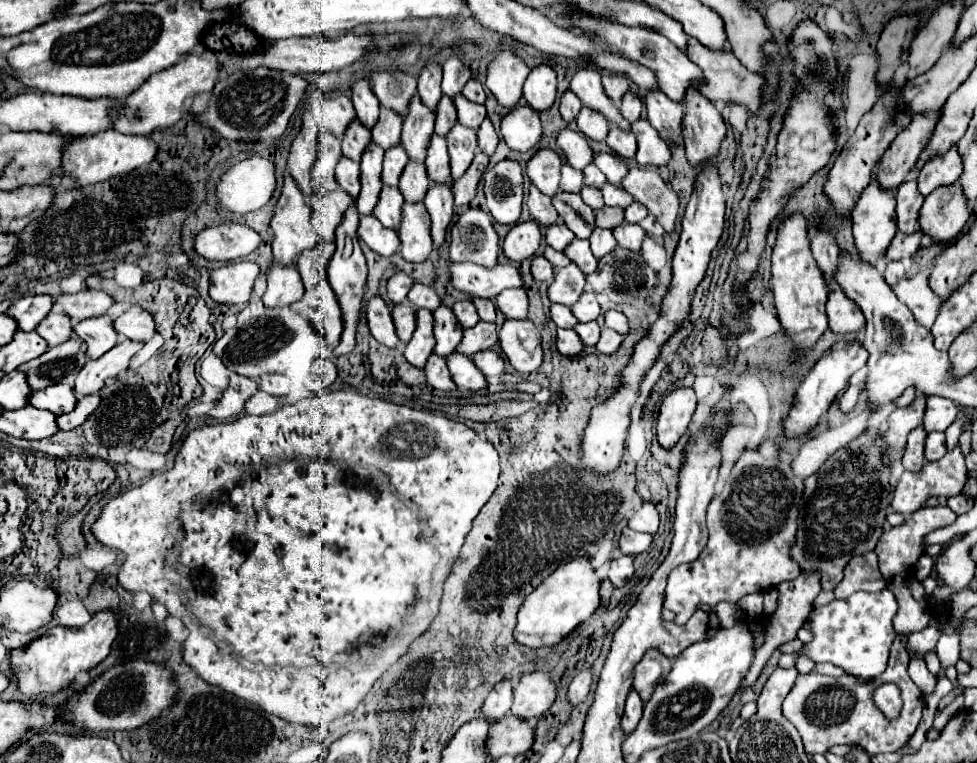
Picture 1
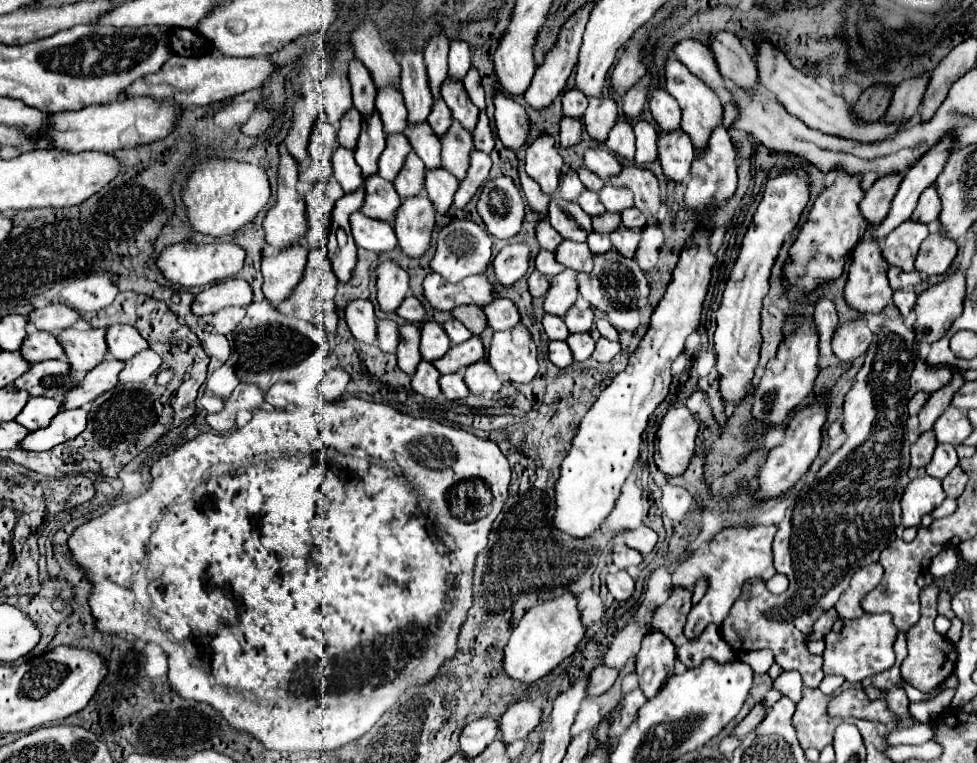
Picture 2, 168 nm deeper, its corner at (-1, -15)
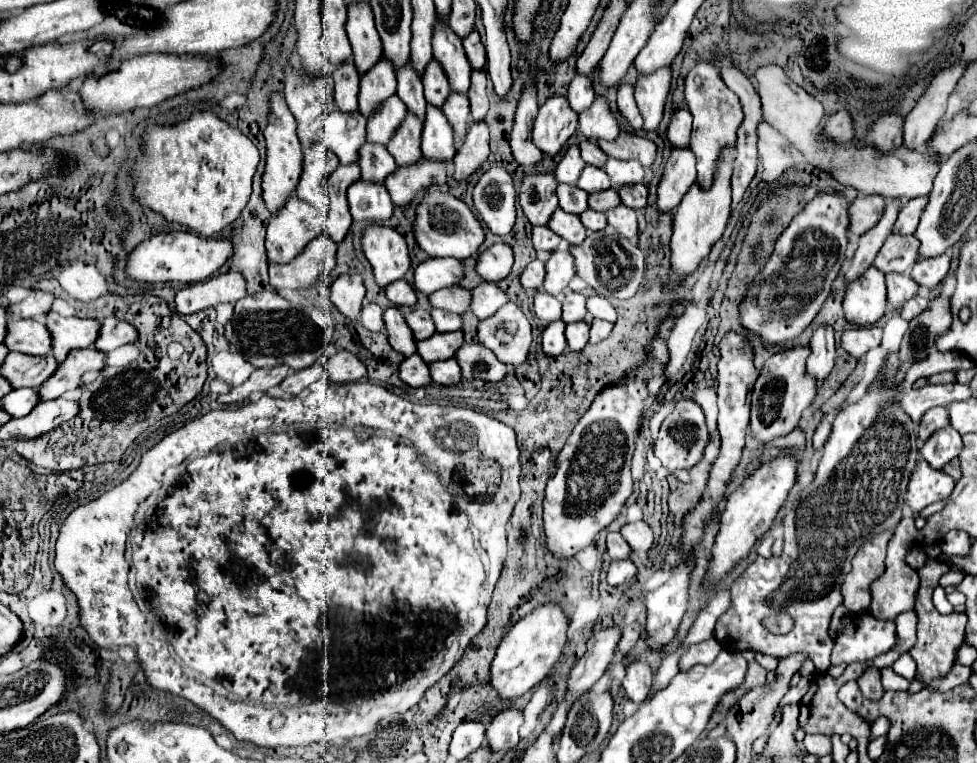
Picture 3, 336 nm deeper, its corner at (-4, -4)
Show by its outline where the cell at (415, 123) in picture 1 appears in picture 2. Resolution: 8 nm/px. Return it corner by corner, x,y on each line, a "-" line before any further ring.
407,50
399,54
401,66
401,92
409,110
409,122
425,122
433,106
433,94
427,78
427,68
421,50

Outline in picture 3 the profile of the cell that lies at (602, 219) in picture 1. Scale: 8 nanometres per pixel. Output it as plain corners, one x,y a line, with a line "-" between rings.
608,189
608,191
602,191
602,193
594,193
588,199
588,205
592,209
596,209
596,211
602,211
602,213
606,213
608,209
614,209
620,203
622,201
620,201
620,197
618,197
618,193
614,189

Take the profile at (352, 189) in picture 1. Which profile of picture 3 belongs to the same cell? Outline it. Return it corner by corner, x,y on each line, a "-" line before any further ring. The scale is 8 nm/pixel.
334,111
322,123
322,141
338,155
342,165
352,165
360,159
360,145
366,141
366,119
356,113

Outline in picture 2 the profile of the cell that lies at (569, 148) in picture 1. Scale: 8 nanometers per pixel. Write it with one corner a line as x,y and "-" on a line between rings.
563,116
559,124
559,136
561,136
561,146
569,148
581,140
581,120

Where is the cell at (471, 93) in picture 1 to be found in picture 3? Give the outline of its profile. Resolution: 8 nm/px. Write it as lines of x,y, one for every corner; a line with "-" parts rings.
472,31
462,43
464,43
464,49
466,49
466,55
468,55
468,61
470,61
472,69
484,69
484,65
486,65
486,49
480,43
478,33

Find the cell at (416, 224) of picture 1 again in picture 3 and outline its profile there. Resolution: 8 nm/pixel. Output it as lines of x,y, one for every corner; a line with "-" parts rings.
422,159
418,165
398,167
396,173
386,179
386,189
396,207
408,209
416,193
444,185
446,177
448,167
444,163

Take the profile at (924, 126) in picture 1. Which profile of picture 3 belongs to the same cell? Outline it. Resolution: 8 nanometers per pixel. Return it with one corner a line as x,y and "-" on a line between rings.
878,193
874,195
858,195
850,205
850,231
856,235
866,233
874,227
884,213
884,197

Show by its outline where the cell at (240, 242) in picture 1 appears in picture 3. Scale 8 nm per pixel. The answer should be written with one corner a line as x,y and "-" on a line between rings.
170,231
162,235
154,235
148,241
142,241
132,253
128,261
128,275
138,281
160,283
198,283
216,273
226,261
232,257
232,241
200,237
190,231

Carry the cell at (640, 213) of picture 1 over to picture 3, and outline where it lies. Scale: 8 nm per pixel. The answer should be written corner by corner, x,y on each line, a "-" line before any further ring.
634,183
634,185
624,185
620,187
620,199
626,207
630,209
644,209
646,207
646,197
648,189
644,183

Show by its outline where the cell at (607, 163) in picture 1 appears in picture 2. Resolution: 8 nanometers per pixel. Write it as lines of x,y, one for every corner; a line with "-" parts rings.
603,146
587,148
583,154
583,162
589,170
599,174
603,180
609,180
609,176
613,176
615,172
621,172
619,158
613,152
603,150

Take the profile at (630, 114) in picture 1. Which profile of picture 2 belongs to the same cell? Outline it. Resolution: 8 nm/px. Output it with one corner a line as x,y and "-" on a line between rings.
645,74
635,86
629,88
629,92
625,92
625,96
623,96
623,110
625,110
625,116
629,120
635,120
635,118
641,116
643,104
647,102
649,86
651,86
651,74

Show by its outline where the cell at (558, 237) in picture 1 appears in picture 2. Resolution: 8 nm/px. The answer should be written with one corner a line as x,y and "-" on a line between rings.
541,220
541,222
535,226
535,238
537,238
537,242
539,242
541,248
549,248
551,252
555,252
557,244
561,242
559,232
557,232
547,220

